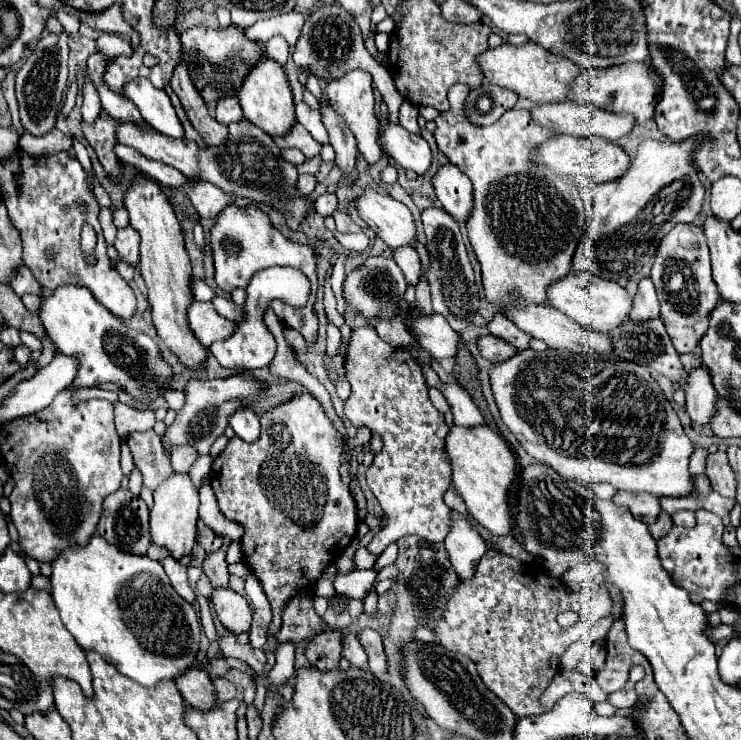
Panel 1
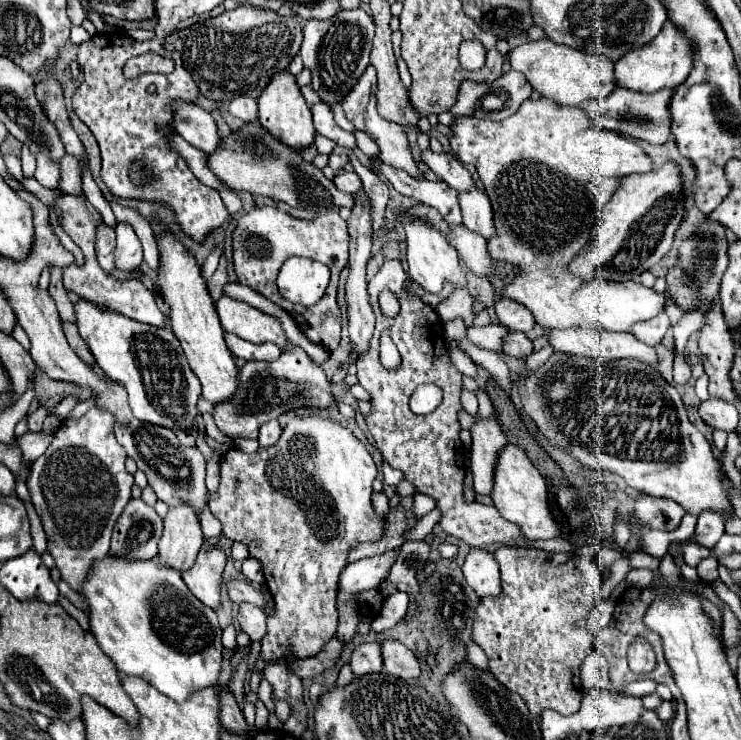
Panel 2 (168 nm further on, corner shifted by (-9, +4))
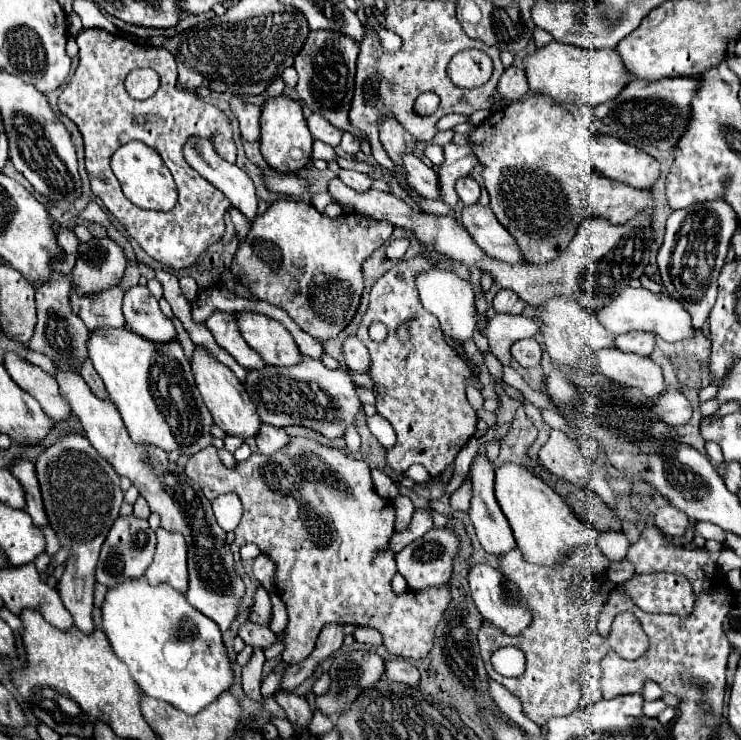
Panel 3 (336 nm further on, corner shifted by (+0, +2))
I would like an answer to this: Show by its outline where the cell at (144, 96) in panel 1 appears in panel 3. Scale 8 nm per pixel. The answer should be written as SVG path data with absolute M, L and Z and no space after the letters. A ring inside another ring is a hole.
M191 139L185 145L185 159L187 163L201 171L217 189L225 193L227 199L231 199L231 205L239 209L247 219L257 217L257 195L255 185L249 179L249 175L239 169L233 163L223 161L205 139Z

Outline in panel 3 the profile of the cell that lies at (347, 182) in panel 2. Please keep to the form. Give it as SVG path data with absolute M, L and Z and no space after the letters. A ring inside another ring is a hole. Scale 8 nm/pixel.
M345 169L339 173L339 179L341 179L347 187L351 187L353 191L357 191L357 193L369 191L369 189L371 189L371 183L373 183L373 179L371 179L369 175L357 173L357 171L345 171Z

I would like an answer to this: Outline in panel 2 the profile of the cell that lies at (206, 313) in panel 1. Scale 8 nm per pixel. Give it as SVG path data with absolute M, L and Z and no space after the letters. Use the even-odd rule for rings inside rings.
M220 297L216 301L216 313L226 333L236 333L246 341L252 343L272 341L280 347L284 347L288 341L280 323L272 315L258 311L248 303L234 301L230 297Z

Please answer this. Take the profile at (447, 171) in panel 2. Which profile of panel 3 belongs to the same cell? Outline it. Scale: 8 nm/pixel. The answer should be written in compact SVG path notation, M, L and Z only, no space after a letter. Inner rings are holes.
M461 177L461 179L457 181L455 189L457 189L459 199L461 199L467 207L469 207L469 205L475 205L475 203L479 201L479 197L481 197L481 185L479 185L475 179L471 179L471 177Z

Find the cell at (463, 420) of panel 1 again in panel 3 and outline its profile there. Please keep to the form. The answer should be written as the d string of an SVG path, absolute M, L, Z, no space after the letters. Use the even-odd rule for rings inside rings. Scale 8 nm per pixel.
M477 455L475 461L473 461L473 469L471 469L471 483L473 483L473 499L471 499L471 509L469 509L469 517L471 517L471 523L475 527L475 533L477 533L477 539L481 543L481 547L489 553L489 555L505 555L509 553L513 547L515 547L515 537L513 537L513 531L509 527L509 521L505 519L497 499L495 499L495 493L493 493L493 479L495 479L495 473L493 473L493 467L491 467L491 461L485 457L485 455Z

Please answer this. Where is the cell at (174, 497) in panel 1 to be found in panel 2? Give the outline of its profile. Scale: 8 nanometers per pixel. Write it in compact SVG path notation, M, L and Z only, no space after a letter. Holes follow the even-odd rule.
M188 503L170 507L164 517L160 561L178 571L186 571L194 565L202 543L204 535L200 531L200 521L194 507Z

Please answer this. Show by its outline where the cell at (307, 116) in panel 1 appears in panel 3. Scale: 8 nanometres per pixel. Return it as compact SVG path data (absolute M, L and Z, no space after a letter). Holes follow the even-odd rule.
M313 113L313 115L307 119L307 123L309 123L309 131L311 131L311 135L313 135L315 139L319 139L319 141L323 141L323 143L329 143L329 145L333 145L333 147L337 147L337 145L341 143L341 131L339 131L337 127L333 127L325 117Z

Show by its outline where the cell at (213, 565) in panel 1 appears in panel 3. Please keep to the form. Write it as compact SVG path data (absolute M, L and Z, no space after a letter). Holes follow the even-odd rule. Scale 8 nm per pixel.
M259 587L257 595L255 595L251 621L257 623L257 625L269 625L269 621L271 621L271 599L269 599L269 593L263 587Z

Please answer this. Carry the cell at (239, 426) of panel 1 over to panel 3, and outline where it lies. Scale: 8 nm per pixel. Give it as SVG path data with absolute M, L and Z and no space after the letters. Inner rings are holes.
M265 425L261 427L259 435L255 437L257 439L257 447L259 447L259 453L263 455L273 455L277 453L279 449L283 449L287 443L289 443L289 435L285 433L285 429L277 429L273 425Z

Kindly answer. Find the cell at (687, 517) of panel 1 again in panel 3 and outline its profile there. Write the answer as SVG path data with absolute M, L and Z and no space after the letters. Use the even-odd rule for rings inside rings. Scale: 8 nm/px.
M697 523L695 525L697 531L705 537L705 539L715 539L717 543L723 543L725 541L725 531L721 531L721 527L713 525L713 523Z

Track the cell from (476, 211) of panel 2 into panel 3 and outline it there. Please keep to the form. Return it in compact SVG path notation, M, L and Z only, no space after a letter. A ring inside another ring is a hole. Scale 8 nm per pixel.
M479 203L465 207L461 213L461 221L467 233L475 239L475 243L493 259L503 263L527 263L515 243L513 235L497 221L495 213L489 207Z

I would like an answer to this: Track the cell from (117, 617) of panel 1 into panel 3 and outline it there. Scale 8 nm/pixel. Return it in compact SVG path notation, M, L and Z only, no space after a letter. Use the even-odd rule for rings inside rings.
M129 579L129 583L109 589L103 601L103 627L115 655L129 667L141 691L149 697L171 703L187 715L199 713L235 683L233 661L227 653L219 627L209 617L193 609L187 599L169 585L153 587L145 579Z

